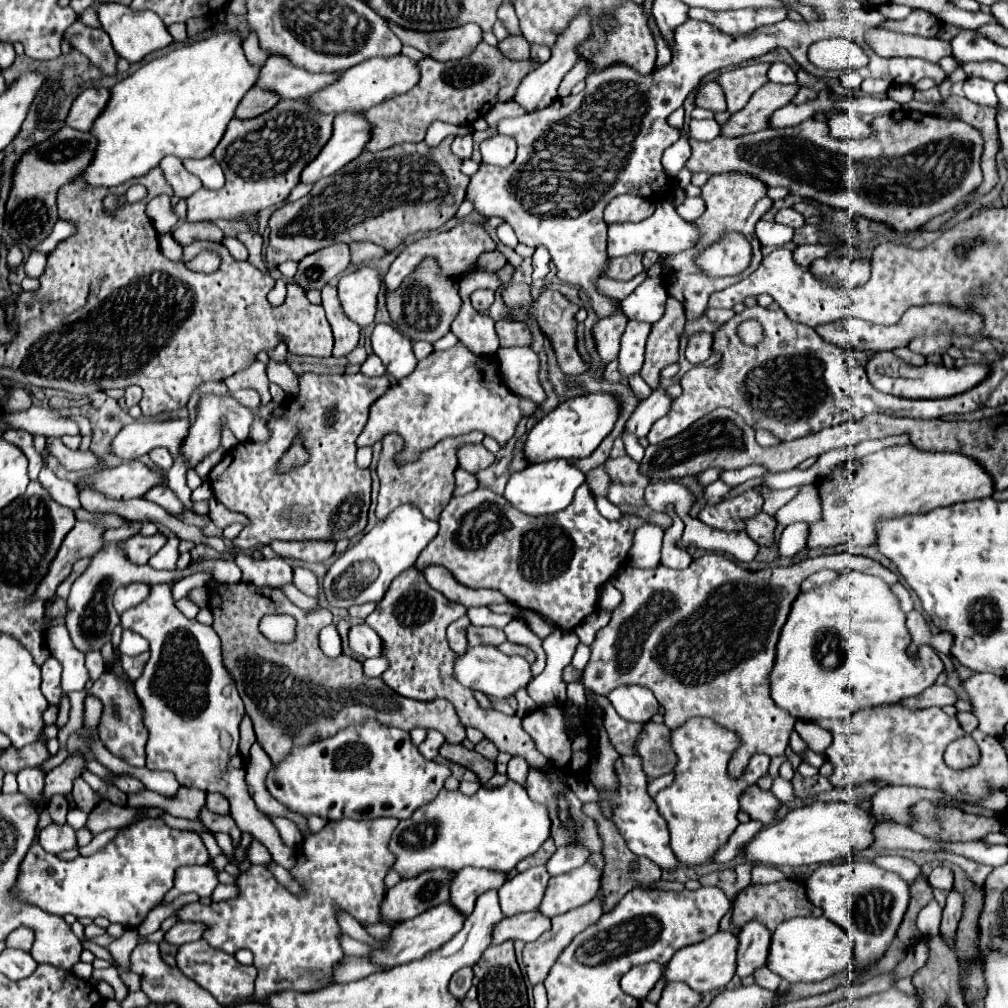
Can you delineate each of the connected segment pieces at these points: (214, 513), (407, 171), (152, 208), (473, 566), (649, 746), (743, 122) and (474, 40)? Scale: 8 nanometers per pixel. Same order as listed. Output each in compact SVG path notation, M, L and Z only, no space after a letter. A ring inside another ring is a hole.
M212 498L210 502L210 518L212 522L218 526L218 528L226 528L234 522L240 522L240 524L248 524L248 518L244 514L238 514L238 512L230 512L224 504L220 504L216 498Z
M452 138L432 148L426 142L400 144L384 152L362 152L346 164L342 172L322 178L308 196L278 208L270 220L270 242L266 250L268 266L286 260L300 262L304 256L326 246L352 240L368 240L386 250L394 250L414 232L438 230L458 210L466 198L470 178L460 172L462 160L450 150Z
M156 196L146 204L146 216L152 220L154 228L172 228L178 216L172 212L170 196Z
M582 484L574 494L572 504L552 516L528 516L512 508L504 496L492 492L490 488L478 488L466 496L452 496L440 514L438 524L440 530L436 538L422 550L416 560L418 572L424 572L428 566L444 566L450 570L456 582L468 588L496 588L504 592L516 606L530 608L542 616L548 616L560 630L574 630L586 616L596 610L600 588L610 580L616 568L626 562L628 548L632 546L628 528L638 528L646 522L628 514L624 514L624 520L618 522L604 520L596 508L596 500L588 484Z
M648 722L636 738L634 750L642 760L642 768L648 780L670 774L676 766L676 754L670 744L670 730L664 724Z
M766 82L760 90L752 94L750 102L740 112L732 114L730 120L720 126L720 134L734 138L770 128L772 112L788 104L796 92L798 84Z
M392 24L392 30L396 32L396 36L400 36L402 44L414 46L440 62L470 56L474 48L482 42L482 28L478 24L466 24L454 30L432 32L432 34L404 30L398 28L396 24Z

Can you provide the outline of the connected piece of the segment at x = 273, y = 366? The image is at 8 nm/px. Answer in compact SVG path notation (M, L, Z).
M268 360L266 364L266 376L270 382L276 382L286 396L294 396L298 390L298 376L292 372L292 368L286 362L276 362L276 360Z

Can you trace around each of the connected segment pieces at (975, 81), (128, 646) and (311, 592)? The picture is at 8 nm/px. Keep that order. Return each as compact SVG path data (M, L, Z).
M970 78L964 82L964 94L968 100L984 104L984 106L998 106L998 98L994 92L994 84L984 78Z
M124 630L119 645L119 650L121 654L136 656L142 652L149 651L149 642L131 630Z
M294 568L294 586L312 598L318 598L320 594L320 584L308 568Z

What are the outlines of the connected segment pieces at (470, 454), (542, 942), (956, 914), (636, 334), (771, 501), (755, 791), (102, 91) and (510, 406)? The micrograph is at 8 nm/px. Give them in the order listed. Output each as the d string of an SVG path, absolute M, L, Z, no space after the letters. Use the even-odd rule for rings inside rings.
M468 444L458 448L458 464L462 470L476 474L478 470L488 468L492 462L494 462L494 456L488 454L488 450L482 448L482 444Z
M604 894L596 896L592 902L584 904L582 908L576 908L576 910L570 910L570 912L566 912L566 914L560 914L560 916L552 918L552 928L550 928L544 936L540 936L538 940L534 940L534 942L530 942L530 944L524 946L522 960L524 960L526 972L528 972L528 980L530 980L532 984L542 984L542 982L546 980L546 976L548 976L550 968L554 966L556 958L558 958L560 952L572 942L572 938L574 938L576 934L580 934L584 928L592 926L592 924L602 916L602 912L604 912L604 910L602 910L602 904L604 904Z
M952 890L946 898L946 906L944 906L944 916L942 916L942 924L940 924L940 932L946 936L954 936L958 922L962 918L962 908L964 908L964 898L960 892Z
M628 320L626 332L622 334L622 344L620 344L620 372L628 378L630 374L638 372L644 362L644 344L650 334L650 324L638 322L638 320Z
M765 486L756 487L757 491L764 499L762 510L772 516L779 508L794 498L794 496L800 491L800 488L801 486L795 486L793 488L776 491L774 489L766 488Z
M752 784L752 788L748 786L740 796L740 810L764 824L774 820L778 808L780 804L776 804L776 796L772 796L772 792L760 790L756 784Z
M90 88L90 90L84 90L74 100L66 124L72 126L72 128L76 128L76 130L88 132L92 128L94 120L104 112L108 100L110 100L110 90L108 88Z
M456 344L448 350L432 352L428 358L420 360L410 376L390 386L388 392L372 404L370 420L358 438L358 446L372 446L386 434L398 432L406 442L400 462L414 460L418 452L432 448L444 438L460 436L472 430L480 430L486 436L496 438L500 446L506 446L506 442L514 436L518 422L524 416L530 418L538 404L512 394L506 380L500 376L495 355L490 357L491 364L484 359L472 354L464 344Z

